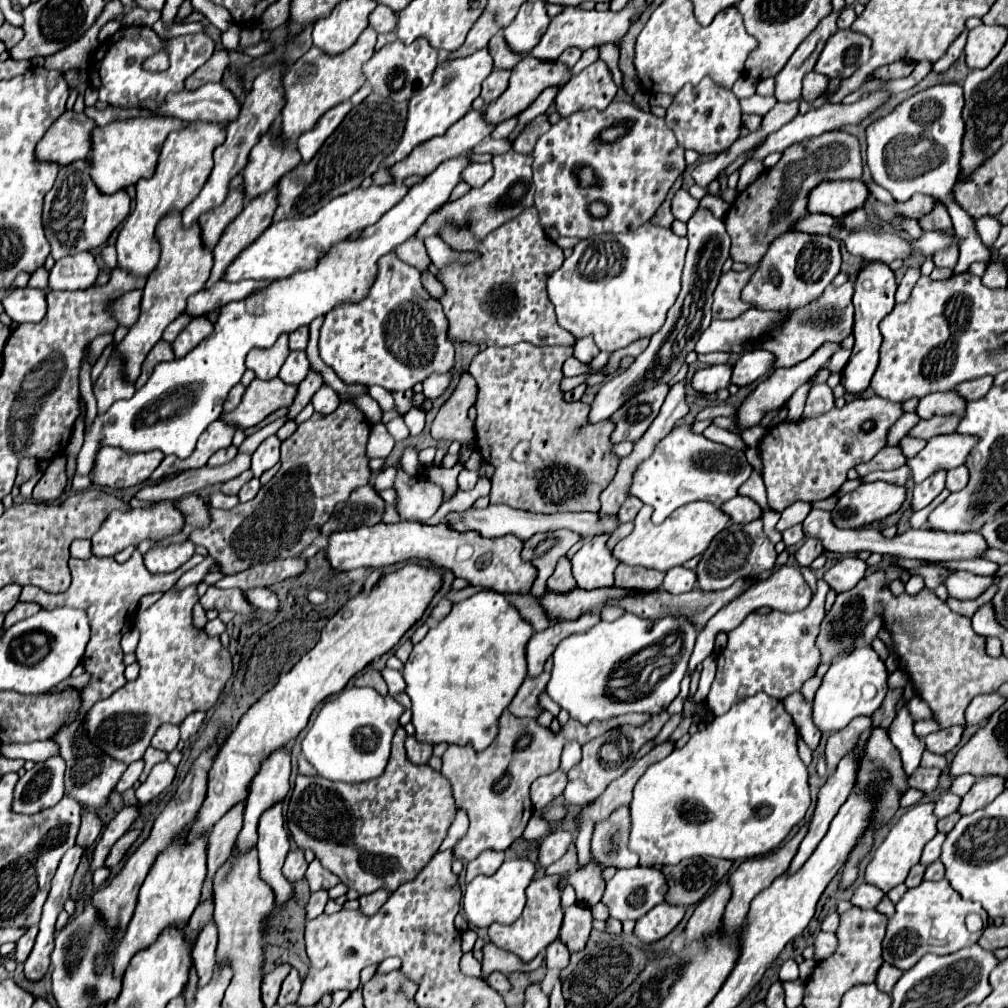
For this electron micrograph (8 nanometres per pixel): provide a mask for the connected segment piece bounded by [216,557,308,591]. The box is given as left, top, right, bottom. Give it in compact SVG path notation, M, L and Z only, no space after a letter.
M292 557L292 559L280 559L280 561L270 561L270 563L260 563L252 569L244 569L236 575L228 575L216 583L220 589L228 587L240 587L242 591L254 589L254 587L270 587L274 583L280 583L288 577L300 575L308 567L308 561L302 557Z

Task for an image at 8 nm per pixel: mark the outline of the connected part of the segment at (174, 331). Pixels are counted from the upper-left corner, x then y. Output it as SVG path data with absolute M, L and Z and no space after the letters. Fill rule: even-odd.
M182 313L182 315L180 315L180 317L178 317L178 319L176 319L176 321L174 321L166 331L164 331L162 339L164 339L164 341L174 341L174 339L180 335L180 331L182 331L182 329L192 321L192 319L194 319L194 317L188 317L188 315Z

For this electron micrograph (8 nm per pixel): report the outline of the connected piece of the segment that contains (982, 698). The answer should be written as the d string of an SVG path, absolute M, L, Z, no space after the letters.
M988 693L988 695L978 695L966 709L966 725L980 725L984 721L988 721L992 717L992 713L996 713L996 709L1000 709L1000 705L1004 705L1004 697L998 693Z

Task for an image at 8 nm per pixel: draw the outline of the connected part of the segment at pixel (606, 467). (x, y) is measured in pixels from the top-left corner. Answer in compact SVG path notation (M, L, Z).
M516 343L512 347L486 347L480 353L476 353L476 357L470 363L470 373L474 375L476 383L478 383L478 397L476 397L476 411L478 417L474 421L474 431L476 431L476 439L474 445L478 449L478 453L494 467L494 475L492 475L492 491L490 491L490 503L504 503L508 507L514 509L522 509L522 511L530 511L530 513L558 513L558 511L598 511L600 509L600 493L608 487L608 483L614 479L616 469L620 465L620 457L612 451L612 419L606 421L598 421L596 425L588 425L588 409L590 405L582 403L582 401L564 401L564 391L560 389L560 381L564 377L562 373L562 363L572 357L572 347L540 347L540 345L528 345L528 343Z

